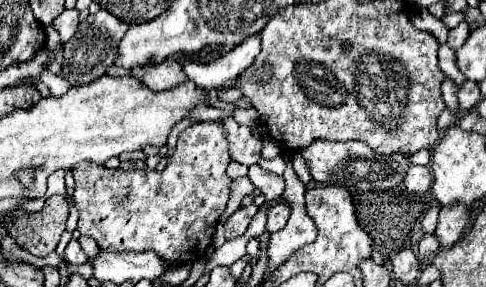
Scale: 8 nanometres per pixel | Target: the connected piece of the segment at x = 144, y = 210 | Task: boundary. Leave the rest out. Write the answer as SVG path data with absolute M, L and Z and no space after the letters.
M200 122L180 132L178 146L168 160L164 172L150 170L110 170L100 164L82 162L74 166L72 174L76 180L76 190L72 194L72 202L76 204L78 216L78 232L96 240L98 248L114 250L114 252L144 252L156 250L166 262L172 266L188 264L198 260L212 242L212 234L220 214L224 212L230 196L232 180L226 176L226 166L230 164L228 156L228 140L224 136L222 124L216 122Z

